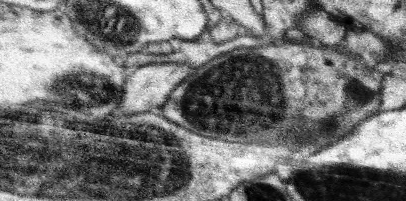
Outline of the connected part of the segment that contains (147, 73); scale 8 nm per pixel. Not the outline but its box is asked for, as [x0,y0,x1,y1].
[121,63,194,114]

